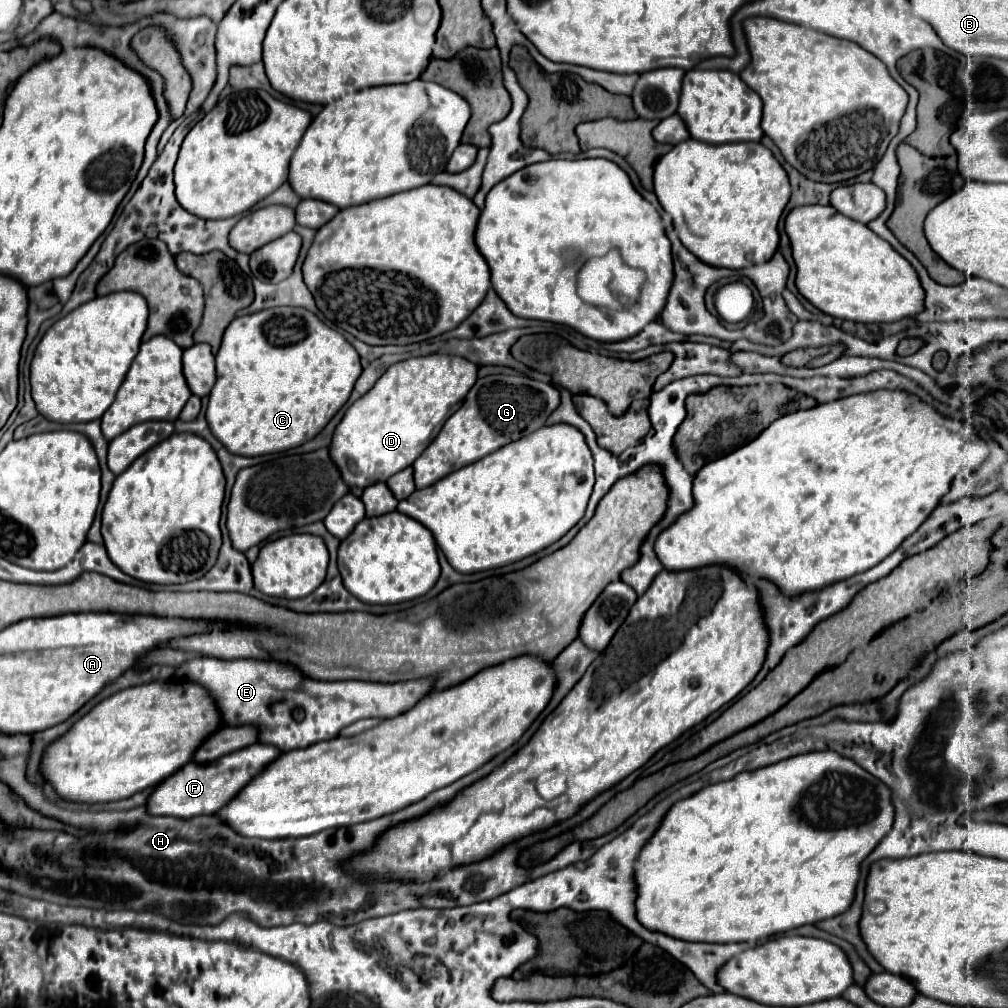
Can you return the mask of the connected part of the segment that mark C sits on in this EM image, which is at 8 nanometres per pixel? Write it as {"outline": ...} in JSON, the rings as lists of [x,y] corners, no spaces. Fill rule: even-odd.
{"outline":[[[275,306],[275,308],[267,308],[255,314],[247,314],[247,316],[237,316],[225,330],[223,340],[221,340],[221,348],[215,356],[217,360],[217,382],[211,390],[209,396],[209,406],[207,406],[207,422],[211,426],[211,432],[215,434],[215,438],[231,452],[231,454],[239,454],[239,456],[263,456],[263,454],[275,454],[275,452],[285,452],[291,448],[297,448],[301,444],[305,444],[307,440],[311,440],[313,436],[317,436],[323,426],[335,416],[335,412],[349,400],[351,390],[355,380],[361,376],[361,364],[359,364],[359,354],[357,350],[333,328],[329,328],[327,324],[323,324],[313,312],[309,312],[307,308],[295,308],[295,306]]]}

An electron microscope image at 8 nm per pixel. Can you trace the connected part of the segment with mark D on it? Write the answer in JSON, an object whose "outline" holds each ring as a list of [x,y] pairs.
{"outline":[[[431,354],[423,358],[409,358],[389,366],[389,370],[375,382],[375,386],[347,408],[345,416],[341,418],[341,422],[333,432],[329,452],[331,460],[339,466],[343,474],[343,482],[347,482],[349,488],[353,486],[365,488],[377,482],[385,482],[387,478],[391,478],[391,474],[397,474],[399,470],[411,466],[439,434],[445,420],[459,410],[475,380],[477,380],[477,366],[461,356]]]}

